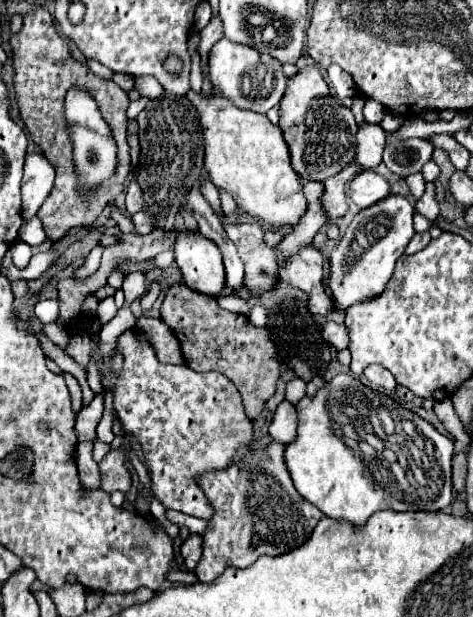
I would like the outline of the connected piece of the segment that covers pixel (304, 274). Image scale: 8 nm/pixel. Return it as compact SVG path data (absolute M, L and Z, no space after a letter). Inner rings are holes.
M313 246L303 248L285 268L281 268L281 280L301 288L309 300L307 308L311 314L325 316L331 312L331 296L325 294L323 286L323 256Z

